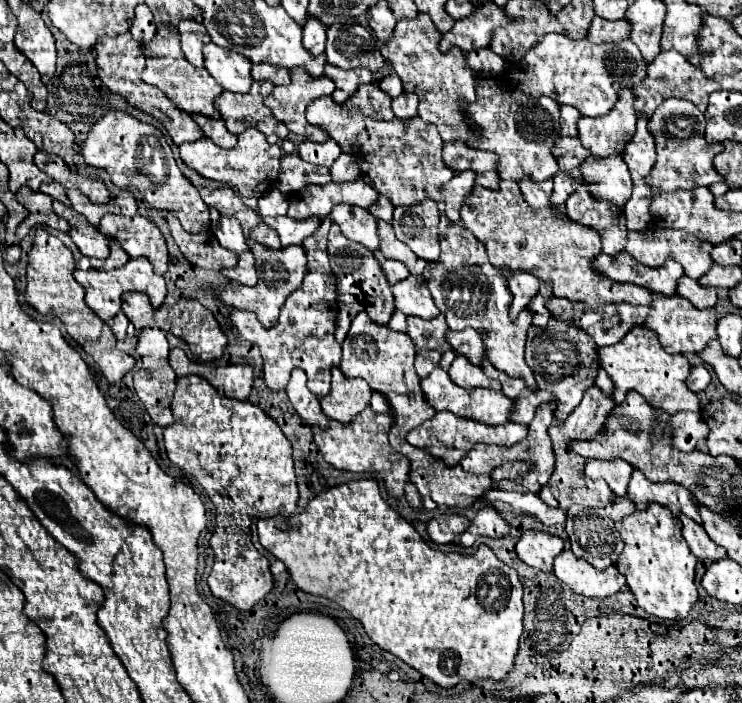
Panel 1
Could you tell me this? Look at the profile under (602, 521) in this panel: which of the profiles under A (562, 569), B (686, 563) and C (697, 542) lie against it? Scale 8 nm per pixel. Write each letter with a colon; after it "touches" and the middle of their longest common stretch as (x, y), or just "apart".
A: touches (587, 560)
B: touches (621, 548)
C: apart

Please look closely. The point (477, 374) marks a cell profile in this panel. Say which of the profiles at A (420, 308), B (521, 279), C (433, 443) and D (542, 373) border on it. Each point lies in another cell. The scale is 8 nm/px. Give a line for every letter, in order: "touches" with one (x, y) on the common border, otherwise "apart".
A: apart
B: apart
C: apart
D: apart

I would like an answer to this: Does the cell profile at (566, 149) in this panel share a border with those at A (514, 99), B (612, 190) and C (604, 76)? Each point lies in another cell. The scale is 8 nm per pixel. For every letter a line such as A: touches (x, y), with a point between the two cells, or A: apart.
A: touches (554, 155)
B: touches (583, 161)
C: apart

